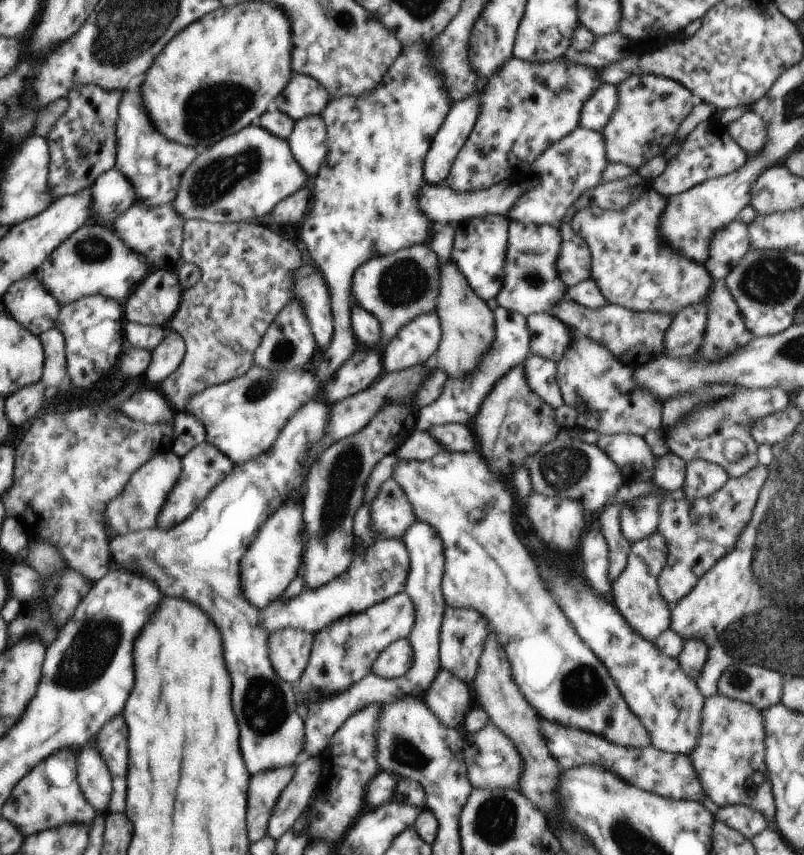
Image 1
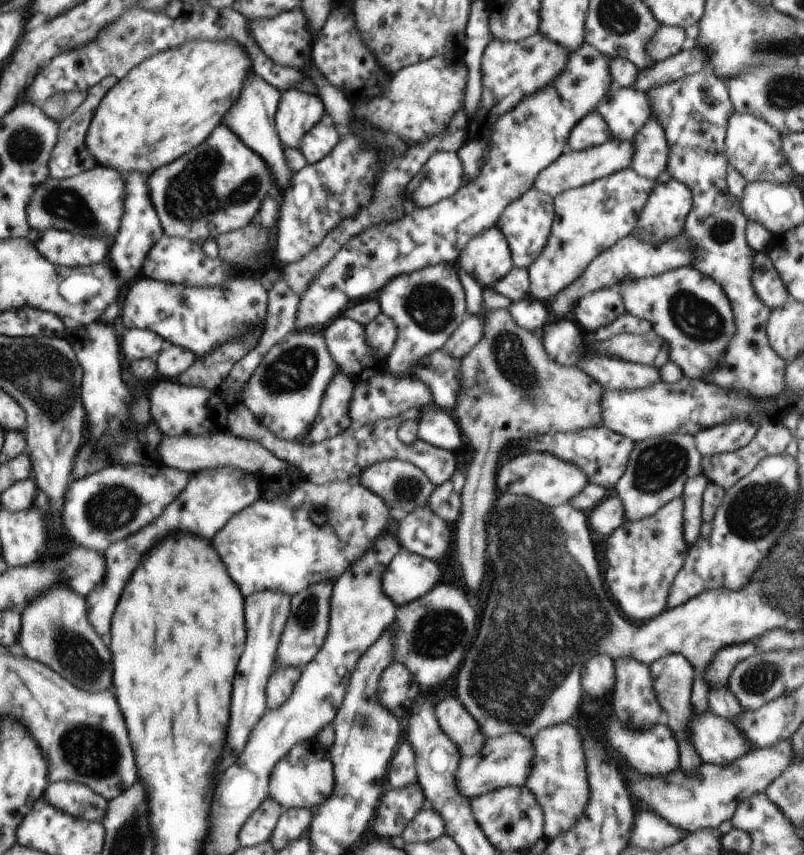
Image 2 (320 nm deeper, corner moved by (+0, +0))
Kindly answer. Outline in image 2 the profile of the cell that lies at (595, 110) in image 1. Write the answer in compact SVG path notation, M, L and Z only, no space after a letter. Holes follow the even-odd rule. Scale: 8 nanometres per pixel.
M622 87L620 92L616 88L608 92L608 96L598 104L598 112L604 116L612 139L632 141L644 122L648 122L651 106L646 93Z

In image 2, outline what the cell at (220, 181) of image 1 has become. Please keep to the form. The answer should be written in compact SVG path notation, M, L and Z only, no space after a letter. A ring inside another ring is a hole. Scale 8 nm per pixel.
M222 122L199 146L178 160L152 172L146 185L151 204L165 235L186 238L191 242L245 228L268 194L274 193L272 187L275 186L264 160L247 148Z

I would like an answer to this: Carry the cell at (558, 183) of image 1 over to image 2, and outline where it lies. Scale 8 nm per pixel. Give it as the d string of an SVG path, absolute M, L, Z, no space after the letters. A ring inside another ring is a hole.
M592 112L574 126L568 138L568 146L572 150L584 151L601 146L610 139L610 128L606 126L606 120L598 112Z

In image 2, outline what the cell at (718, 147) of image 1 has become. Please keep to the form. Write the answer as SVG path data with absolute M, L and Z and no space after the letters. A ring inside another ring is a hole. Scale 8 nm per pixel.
M672 178L666 184L657 183L652 194L649 194L648 202L640 212L638 228L634 231L638 238L654 246L676 238L684 230L686 216L692 209L693 196L692 190L686 184L678 182L676 178Z

